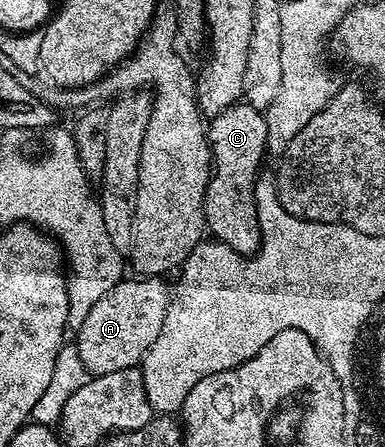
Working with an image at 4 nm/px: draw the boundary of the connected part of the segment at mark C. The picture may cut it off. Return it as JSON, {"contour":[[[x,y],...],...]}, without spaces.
{"contour":[[[238,101],[210,118],[207,126],[213,174],[207,184],[203,204],[204,224],[216,240],[226,243],[244,257],[251,257],[259,252],[261,243],[255,187],[261,175],[259,169],[265,149],[269,146],[270,129],[267,118],[262,110],[247,102]]]}

